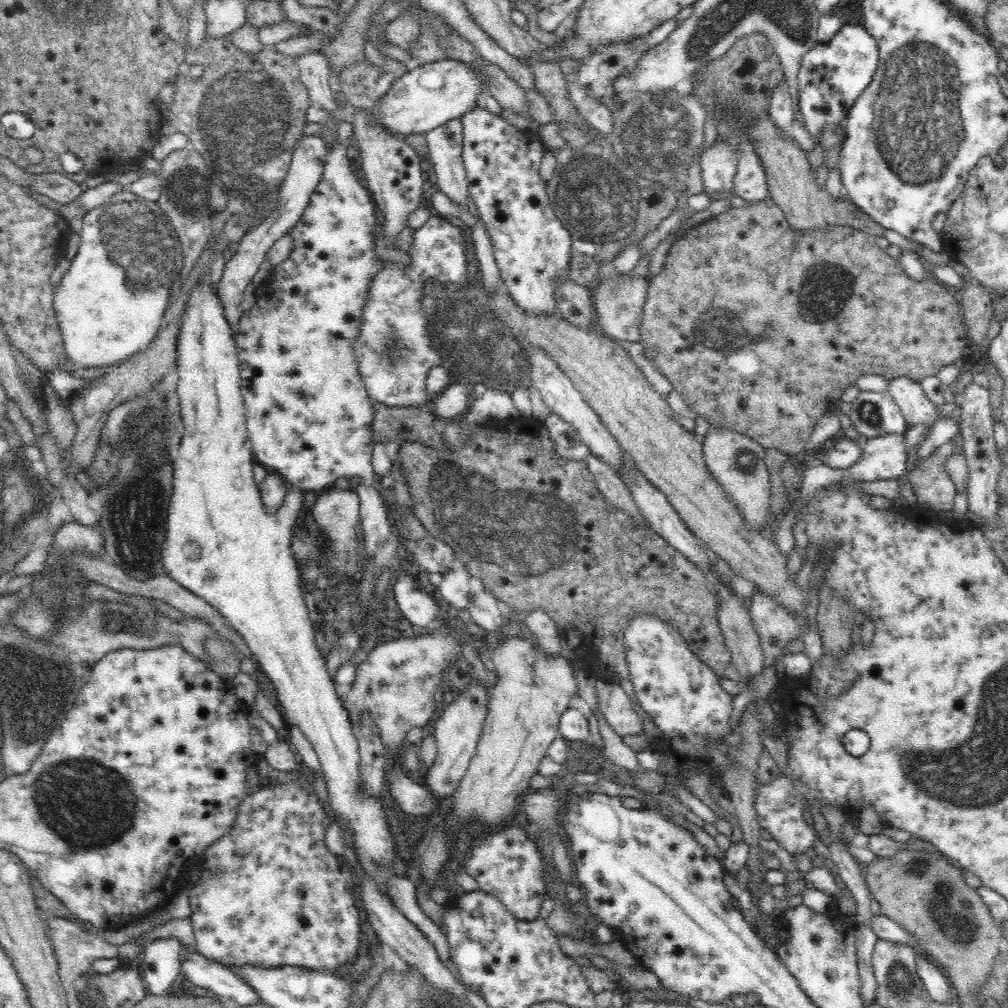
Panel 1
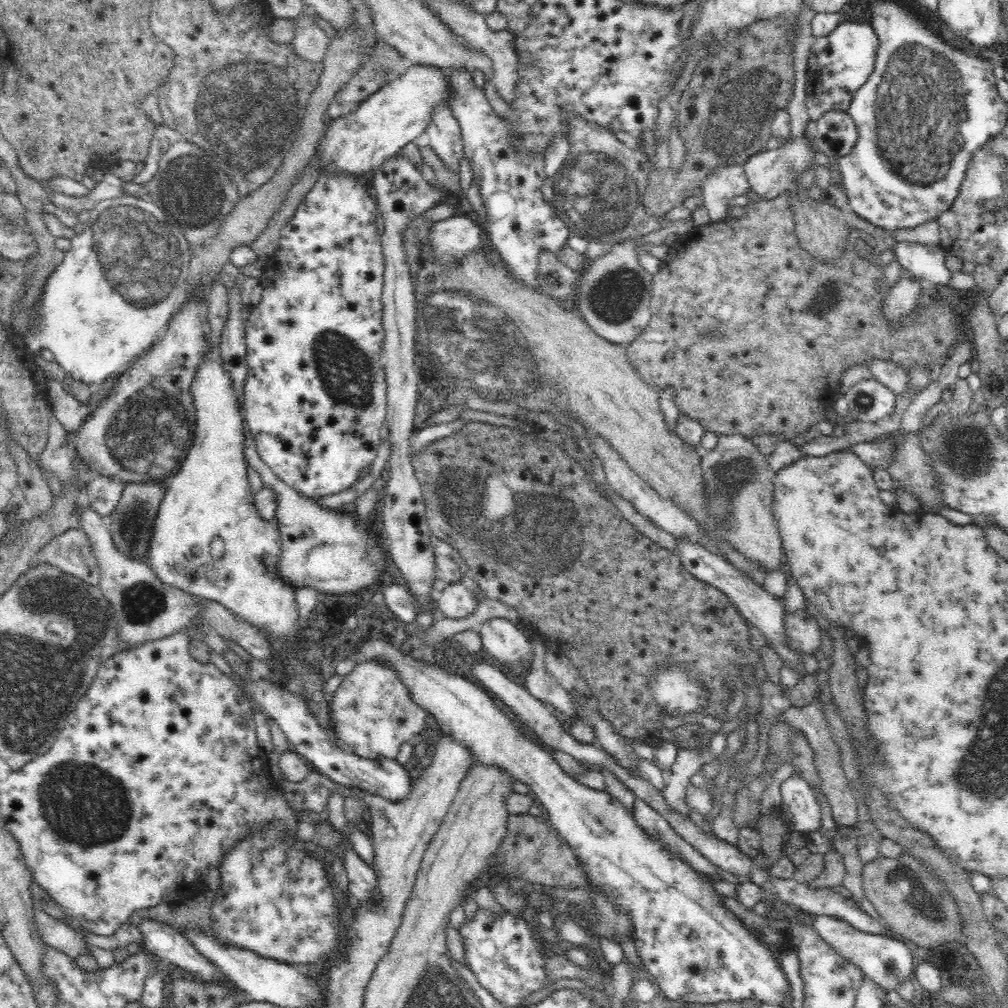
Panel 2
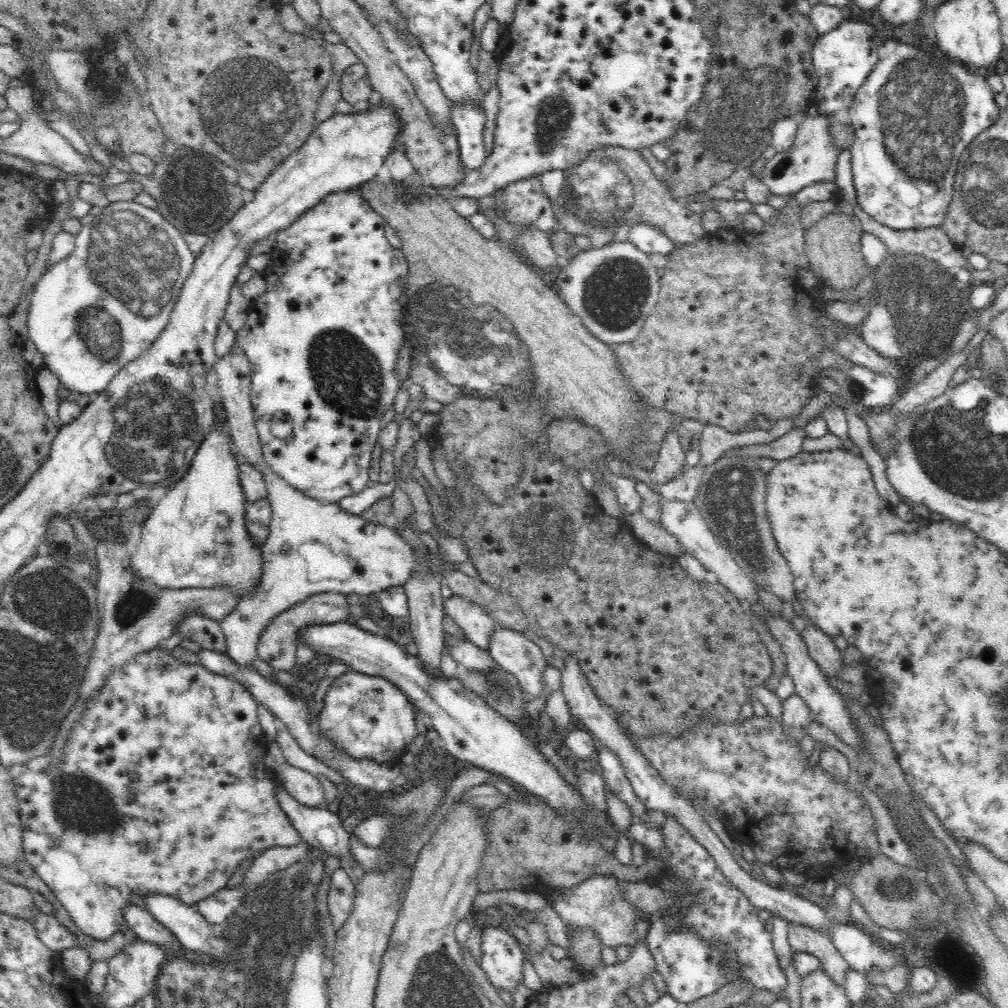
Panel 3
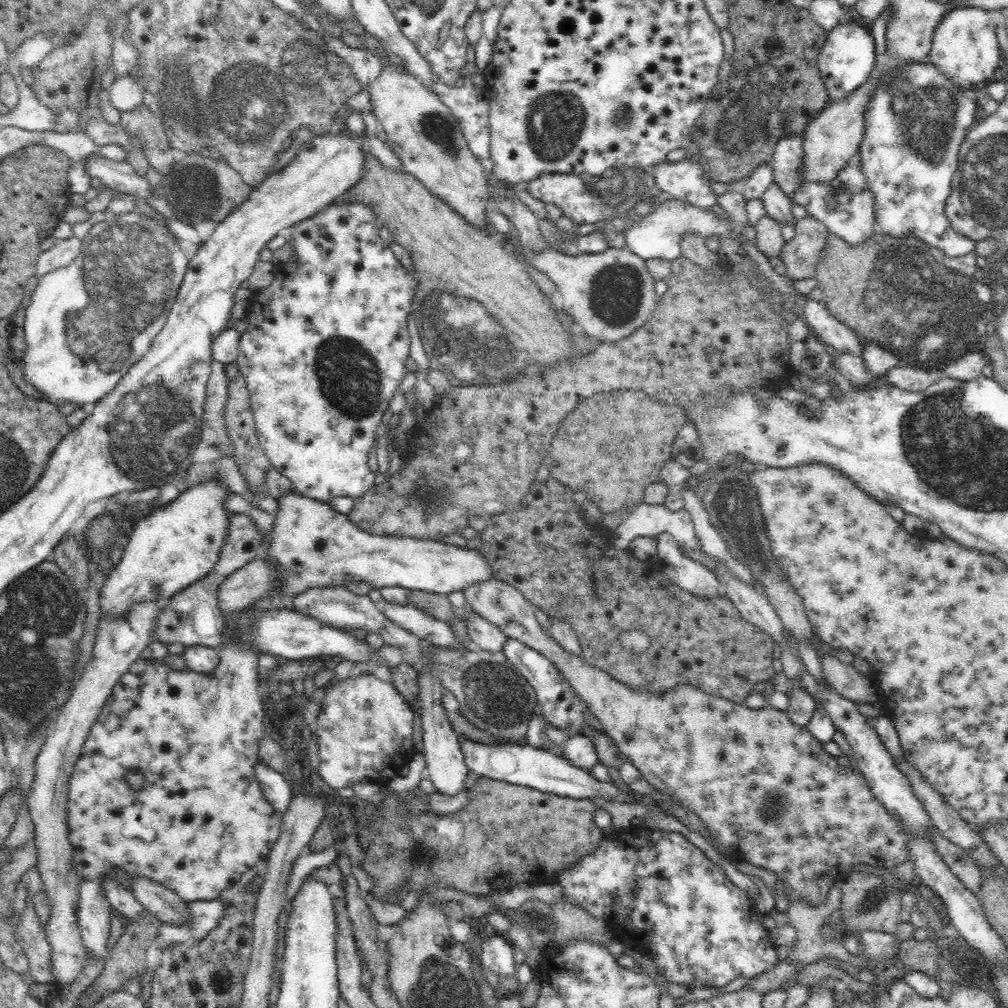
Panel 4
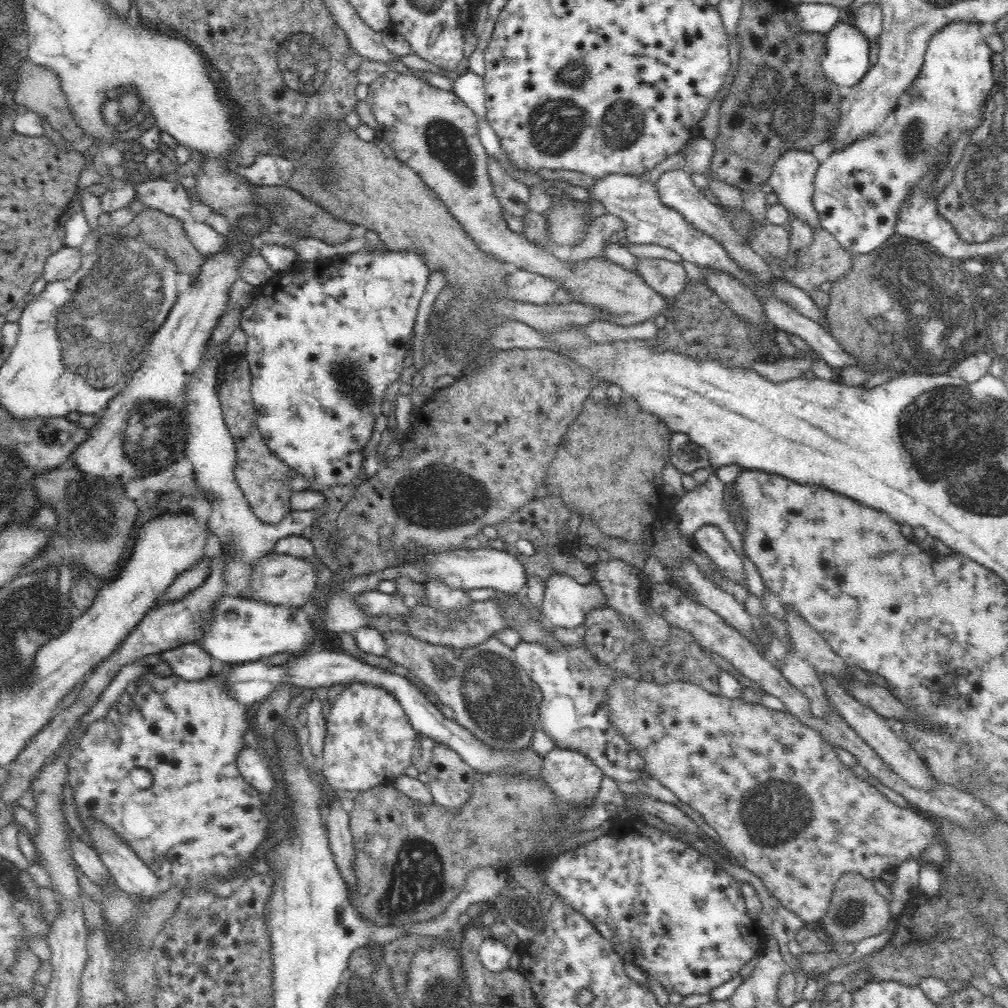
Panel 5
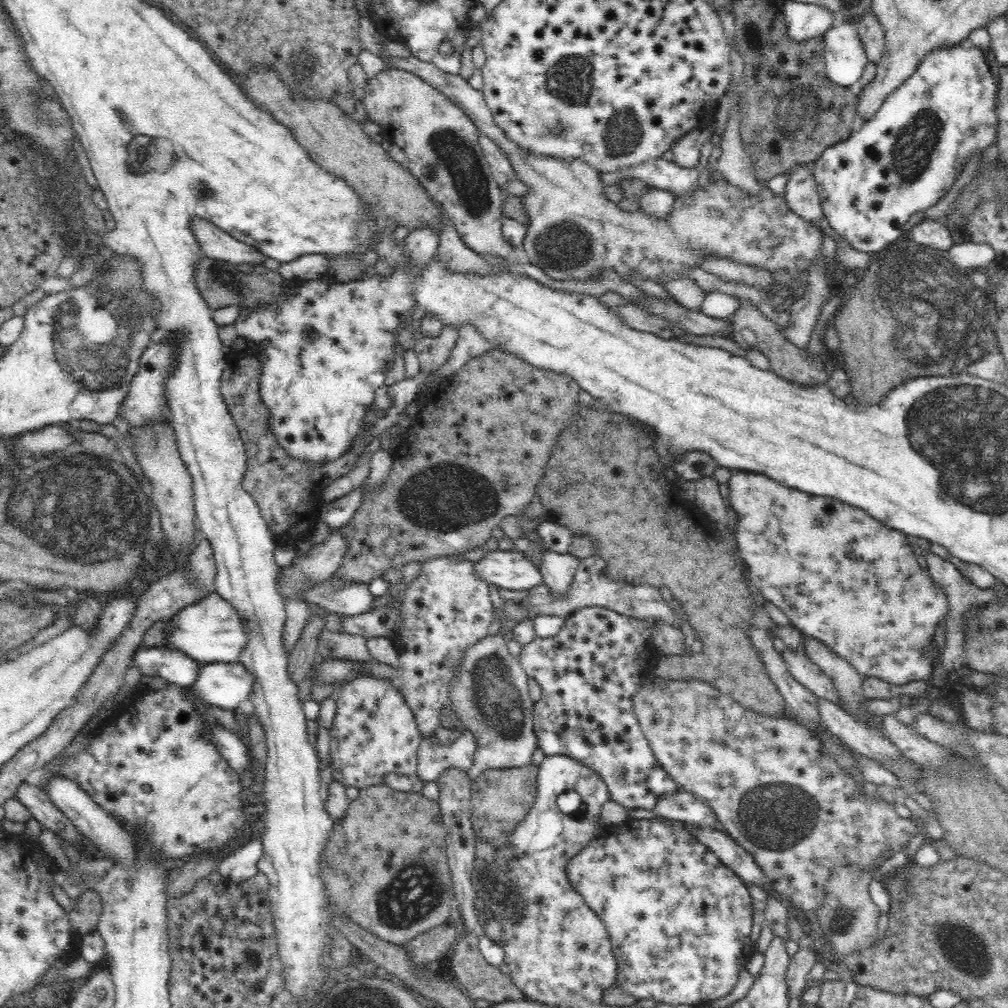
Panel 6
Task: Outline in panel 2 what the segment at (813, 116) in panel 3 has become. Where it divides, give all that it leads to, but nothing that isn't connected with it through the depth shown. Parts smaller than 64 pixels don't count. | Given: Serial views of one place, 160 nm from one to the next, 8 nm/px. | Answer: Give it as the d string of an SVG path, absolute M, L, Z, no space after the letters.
M808 137L792 138L785 144L780 146L777 150L764 149L756 155L752 155L744 166L748 183L750 183L750 190L759 194L759 198L772 199L776 198L784 191L792 188L793 183L797 182L802 172L810 169L811 165L815 164L815 154L818 152L816 144L810 145Z

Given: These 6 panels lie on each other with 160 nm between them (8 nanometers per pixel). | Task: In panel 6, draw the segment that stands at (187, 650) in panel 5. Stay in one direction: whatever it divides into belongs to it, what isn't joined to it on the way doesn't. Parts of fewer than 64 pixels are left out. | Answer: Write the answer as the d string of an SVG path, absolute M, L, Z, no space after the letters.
M140 646L134 653L131 666L138 667L143 676L160 676L168 683L191 688L201 664L184 652L168 647L147 648Z

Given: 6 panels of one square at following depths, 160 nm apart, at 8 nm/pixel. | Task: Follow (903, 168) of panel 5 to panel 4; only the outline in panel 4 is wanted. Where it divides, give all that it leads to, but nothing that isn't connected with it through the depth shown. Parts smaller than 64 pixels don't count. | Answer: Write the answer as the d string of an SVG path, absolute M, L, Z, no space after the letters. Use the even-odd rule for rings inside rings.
M960 7L950 9L946 15L942 17L940 24L937 24L936 30L933 32L931 49L929 56L930 63L937 69L940 69L952 83L962 87L966 92L970 93L979 82L989 83L992 80L994 70L998 68L999 57L1003 56L998 39L996 38L996 16L989 11L985 11L980 7ZM848 164L836 179L826 183L802 183L789 197L794 205L804 206L808 215L823 222L834 236L838 236L850 246L864 244L870 236L874 236L873 232L877 226L874 197L866 185L862 165Z

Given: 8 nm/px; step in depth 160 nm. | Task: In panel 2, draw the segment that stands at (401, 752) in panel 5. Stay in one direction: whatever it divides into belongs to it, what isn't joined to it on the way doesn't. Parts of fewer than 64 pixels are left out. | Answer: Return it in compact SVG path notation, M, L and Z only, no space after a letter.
M367 660L359 661L342 679L330 701L330 716L340 744L346 742L364 758L394 760L403 742L424 733L427 712L412 701L395 670L376 660Z

